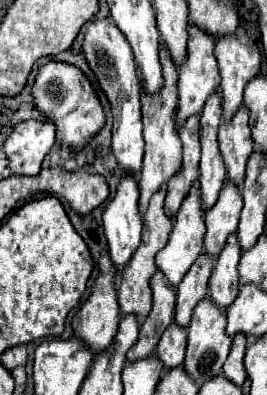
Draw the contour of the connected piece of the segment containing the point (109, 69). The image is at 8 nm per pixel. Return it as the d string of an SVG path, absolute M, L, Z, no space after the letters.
M111 16L101 18L101 20L93 20L89 22L89 28L85 32L83 38L83 56L93 72L93 76L99 82L99 88L105 92L109 104L111 104L111 112L113 112L113 154L119 162L119 166L125 172L133 172L139 174L141 164L143 164L143 122L141 122L141 102L139 102L139 94L141 94L141 84L137 78L137 64L131 52L131 46L127 42L127 38L121 34L121 30L117 28L117 24L111 20Z

